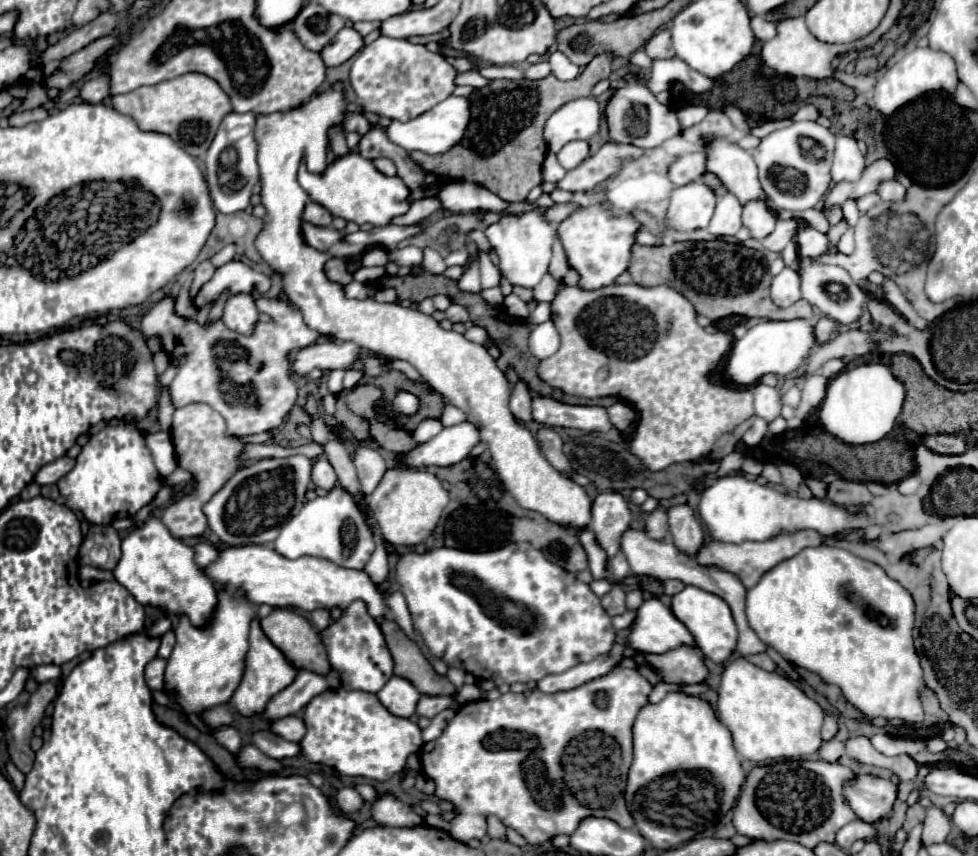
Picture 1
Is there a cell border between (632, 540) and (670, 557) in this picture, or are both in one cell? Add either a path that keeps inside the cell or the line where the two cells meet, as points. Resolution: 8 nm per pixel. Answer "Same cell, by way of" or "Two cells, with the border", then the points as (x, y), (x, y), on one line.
Same cell, by way of (648, 558)

